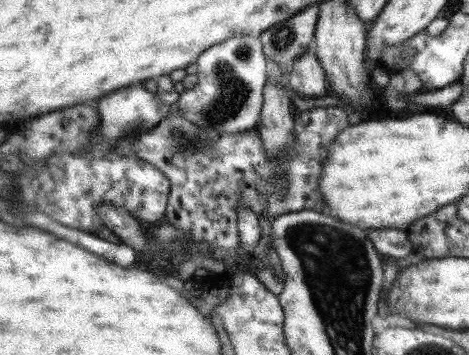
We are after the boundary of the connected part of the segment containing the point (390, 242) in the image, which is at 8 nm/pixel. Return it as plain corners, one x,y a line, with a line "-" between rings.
404,228
368,229
368,235
374,249
385,259
406,258
412,254
413,247

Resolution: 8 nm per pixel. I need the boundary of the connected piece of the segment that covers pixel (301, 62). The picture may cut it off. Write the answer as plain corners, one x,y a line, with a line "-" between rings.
314,45
308,46
308,50
292,62
287,77
289,86
304,99
327,96
324,68
316,58

